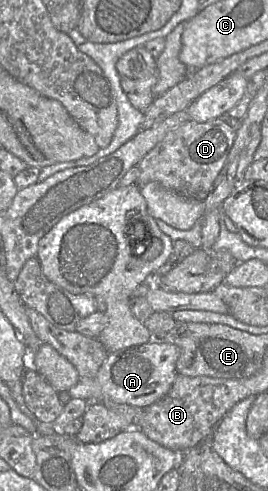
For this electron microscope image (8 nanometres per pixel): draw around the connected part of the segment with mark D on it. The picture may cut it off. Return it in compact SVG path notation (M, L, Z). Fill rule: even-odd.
M223 118L204 123L189 119L168 132L136 165L136 185L156 182L183 197L204 201L226 162L235 137L236 131Z

